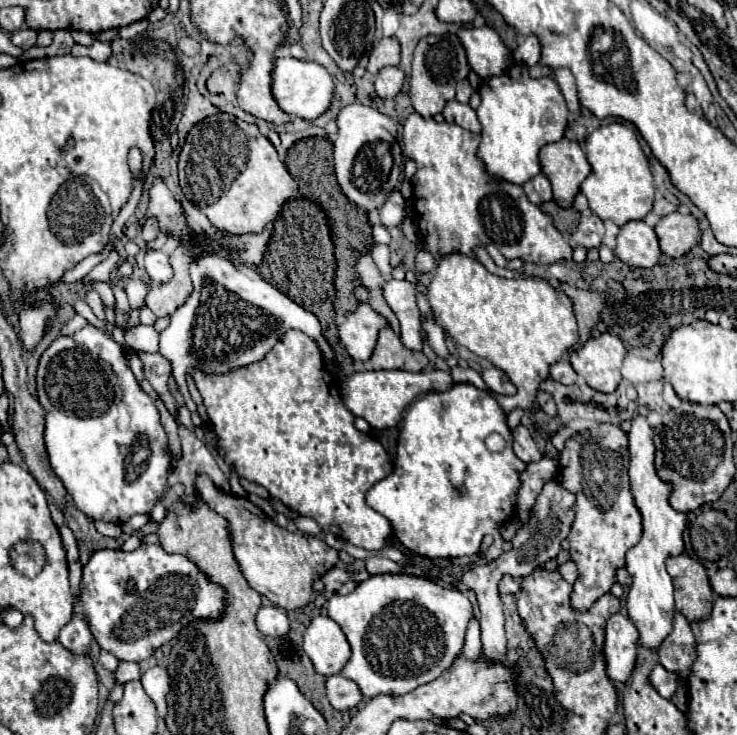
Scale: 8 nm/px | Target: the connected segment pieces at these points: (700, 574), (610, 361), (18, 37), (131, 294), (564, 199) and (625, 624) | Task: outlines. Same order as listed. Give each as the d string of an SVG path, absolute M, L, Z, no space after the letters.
M678 555L666 561L666 569L676 591L676 611L690 623L708 619L714 595L702 563L688 555Z
M602 333L600 337L592 337L588 339L580 349L572 349L570 351L570 363L574 367L574 371L596 391L600 393L614 393L622 375L620 375L620 367L622 361L626 357L626 349L622 345L622 341L616 335L610 333Z
M24 27L24 29L16 31L16 33L12 33L12 43L18 45L18 47L22 47L22 49L30 49L30 47L34 47L34 43L36 43L36 35L38 35L38 33L36 33L34 29Z
M128 279L126 281L126 295L130 301L132 309L140 309L144 305L144 295L148 291L148 285L138 281L138 279Z
M560 139L540 149L540 167L552 183L554 201L560 207L570 207L584 179L590 175L590 163L576 141Z
M620 613L612 615L606 623L604 637L604 659L606 659L606 675L612 681L624 683L634 669L636 663L636 639L638 631L632 621Z

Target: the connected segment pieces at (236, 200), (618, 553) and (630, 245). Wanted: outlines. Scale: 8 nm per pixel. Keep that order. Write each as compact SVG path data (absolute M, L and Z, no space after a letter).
M216 113L196 123L182 145L178 157L180 187L190 203L194 203L210 223L232 235L260 233L286 201L300 197L296 181L280 161L274 145L258 131L228 113Z
M608 423L568 439L564 451L560 453L558 481L576 495L576 519L568 535L570 555L578 565L578 579L570 595L574 611L588 611L598 597L610 591L614 573L620 565L624 565L628 547L634 547L640 541L642 519L630 493L628 461L626 433Z
M628 221L620 227L614 255L630 267L654 267L660 257L658 237L654 229L648 227L644 221Z

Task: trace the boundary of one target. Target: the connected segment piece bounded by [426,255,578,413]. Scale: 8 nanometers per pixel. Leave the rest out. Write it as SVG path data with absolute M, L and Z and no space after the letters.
M446 255L438 261L436 277L428 285L426 297L434 313L434 323L440 325L446 331L446 335L450 335L458 345L466 347L474 355L488 359L492 365L502 369L512 379L512 383L518 389L515 395L503 396L493 393L502 411L504 413L510 413L514 409L536 411L538 409L536 387L540 387L540 383L548 377L548 367L556 363L560 355L578 341L578 327L570 299L564 293L560 295L552 285L548 285L548 281L538 277L504 279L492 275L486 271L482 263L466 255Z

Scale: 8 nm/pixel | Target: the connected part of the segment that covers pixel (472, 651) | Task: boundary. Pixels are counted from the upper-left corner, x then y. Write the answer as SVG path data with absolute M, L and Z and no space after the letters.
M472 617L468 623L468 631L466 631L466 639L464 639L464 649L462 655L468 659L476 659L482 651L482 643L480 643L480 625L478 619Z

